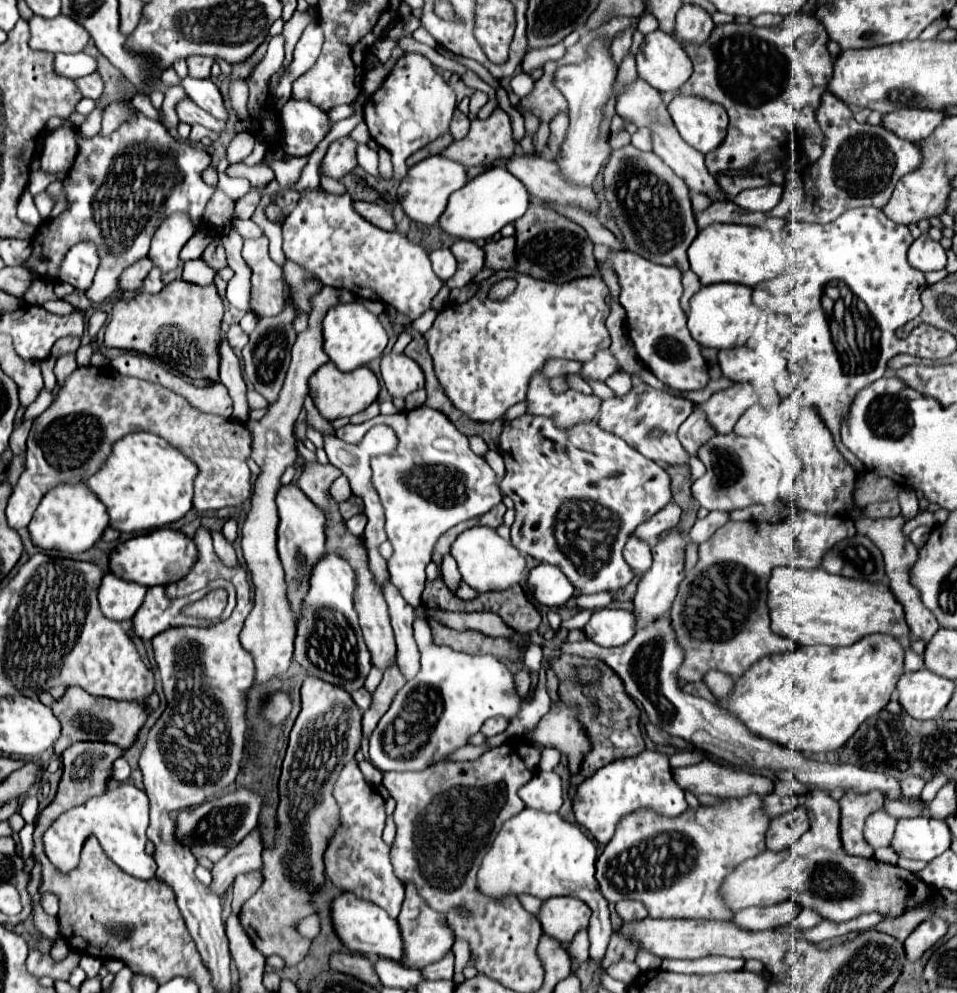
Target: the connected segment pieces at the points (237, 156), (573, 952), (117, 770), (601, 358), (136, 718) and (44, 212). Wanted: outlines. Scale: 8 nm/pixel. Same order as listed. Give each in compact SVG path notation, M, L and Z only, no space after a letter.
M238 134L230 146L228 146L228 162L240 162L244 160L254 148L254 138L250 138L248 134Z
M586 930L578 932L574 936L574 940L570 942L568 946L568 954L578 962L578 964L584 964L588 960L588 936L586 936Z
M118 758L114 762L114 766L112 766L112 778L118 780L118 782L124 782L124 780L130 778L130 766L128 766L128 762L124 758Z
M602 350L602 352L598 352L592 360L584 362L578 374L580 374L584 380L600 380L600 382L604 382L604 380L606 380L608 376L612 376L614 372L618 372L618 366L616 366L614 356L610 354L610 350Z
M74 686L68 688L66 694L52 706L54 716L58 718L62 732L58 742L54 744L54 754L60 756L70 744L80 742L80 740L90 740L90 742L114 742L122 748L130 748L136 738L138 732L142 730L146 718L148 718L148 710L144 702L138 700L112 700L112 698L96 698L90 696L88 692L84 692L82 688Z
M44 191L34 198L34 202L38 212L40 212L40 216L46 220L50 210L52 210L52 206L54 206L53 198Z

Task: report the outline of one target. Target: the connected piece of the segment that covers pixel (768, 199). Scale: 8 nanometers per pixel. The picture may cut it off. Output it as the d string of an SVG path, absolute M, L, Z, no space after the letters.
M770 184L764 188L748 188L748 190L742 190L740 194L736 194L732 198L732 202L744 210L770 212L782 198L782 192L784 192L784 188L778 184Z

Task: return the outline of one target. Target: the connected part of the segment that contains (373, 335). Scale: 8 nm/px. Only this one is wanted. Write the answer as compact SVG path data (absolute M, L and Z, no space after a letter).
M358 300L330 308L322 322L322 336L324 336L324 350L330 362L334 362L336 368L342 372L350 372L382 356L388 344L388 334L382 328L380 320L374 314L370 314Z

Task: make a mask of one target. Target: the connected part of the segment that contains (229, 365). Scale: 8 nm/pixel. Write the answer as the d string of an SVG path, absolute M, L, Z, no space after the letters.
M226 336L222 338L220 344L220 382L228 388L228 394L232 398L232 418L238 422L246 422L248 420L248 400L246 400L246 384L242 380L242 372L240 372L240 360L238 356L232 352L232 348L226 342Z

